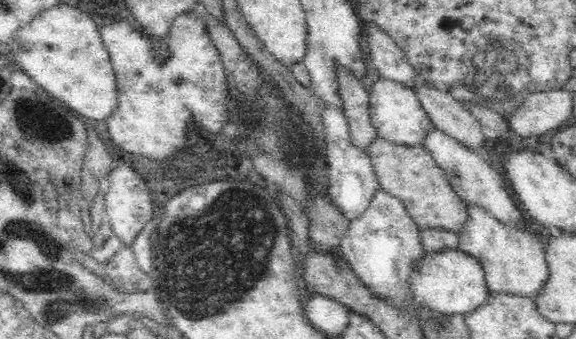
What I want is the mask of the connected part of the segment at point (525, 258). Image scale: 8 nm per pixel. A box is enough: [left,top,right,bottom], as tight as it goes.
[458,204,548,300]

